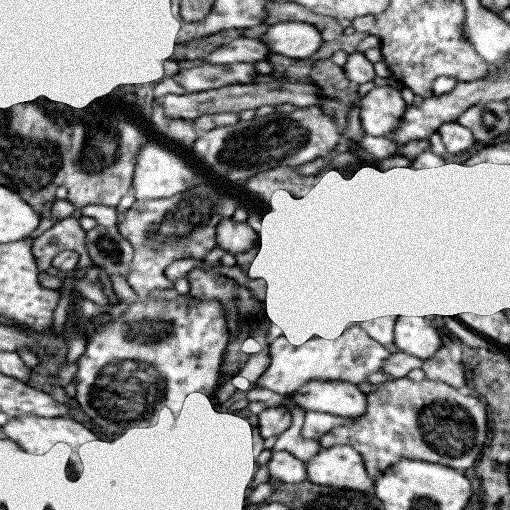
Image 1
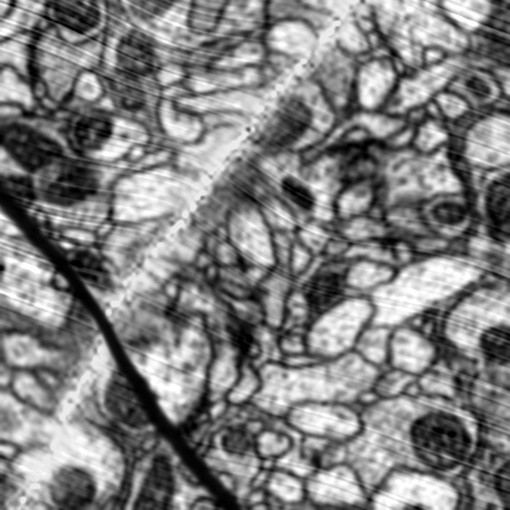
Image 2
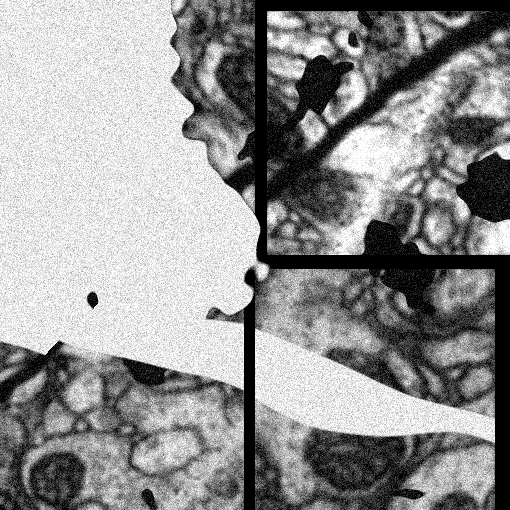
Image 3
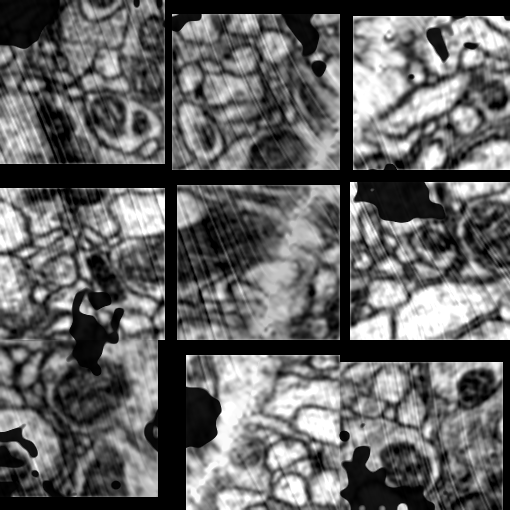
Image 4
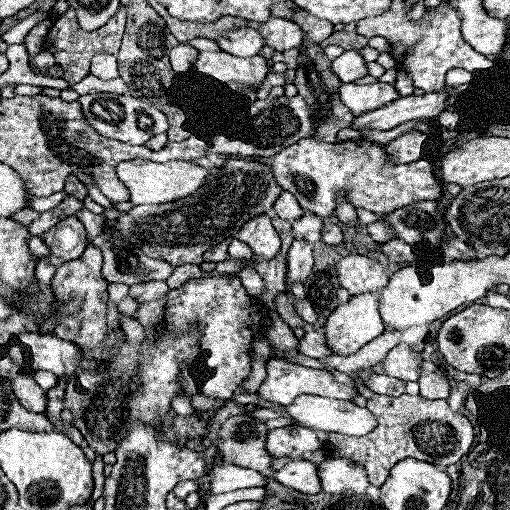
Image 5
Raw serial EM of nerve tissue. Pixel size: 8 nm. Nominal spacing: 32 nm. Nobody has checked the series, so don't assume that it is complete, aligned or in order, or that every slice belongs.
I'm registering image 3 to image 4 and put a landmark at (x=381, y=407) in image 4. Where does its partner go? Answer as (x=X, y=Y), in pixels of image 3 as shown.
(x=92, y=418)

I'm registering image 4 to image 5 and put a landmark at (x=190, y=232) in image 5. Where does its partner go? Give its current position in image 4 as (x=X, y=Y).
(x=184, y=266)

